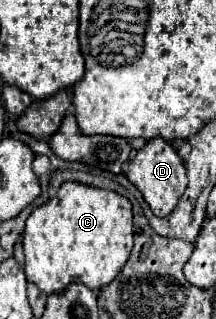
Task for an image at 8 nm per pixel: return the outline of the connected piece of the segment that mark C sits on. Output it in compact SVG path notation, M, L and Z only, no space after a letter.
M64 182L56 198L28 216L22 244L26 254L26 278L42 292L62 292L72 282L98 290L110 284L130 258L134 246L132 204L116 192Z

